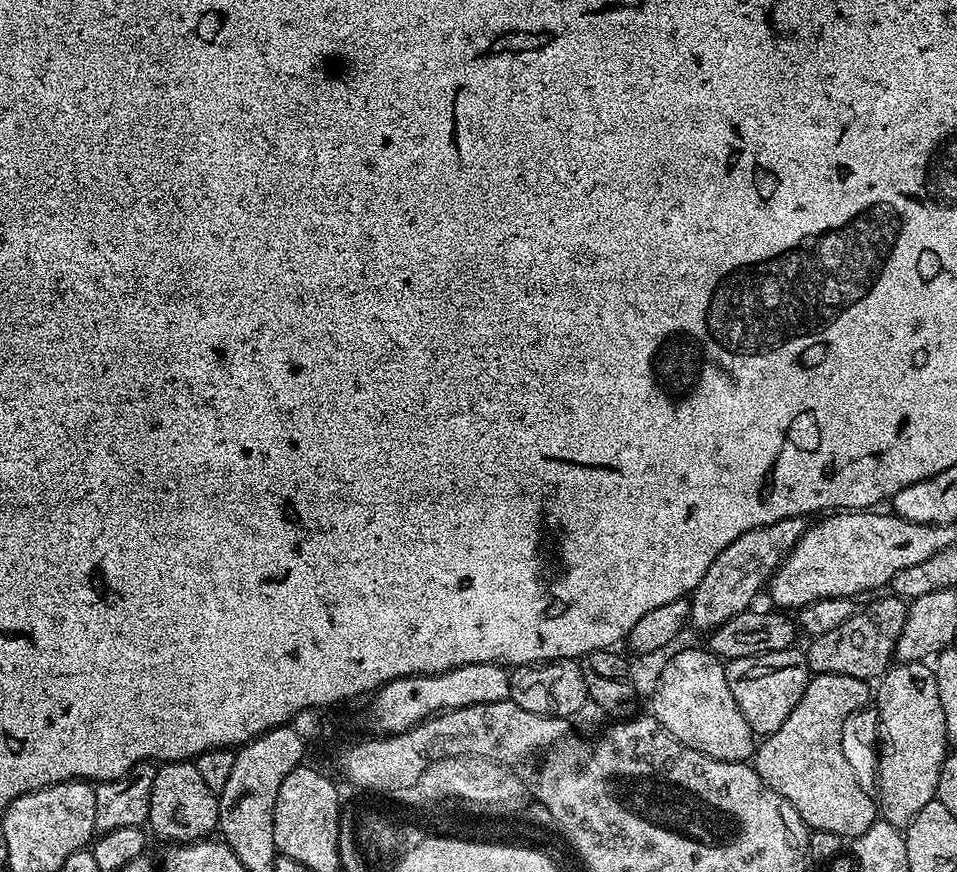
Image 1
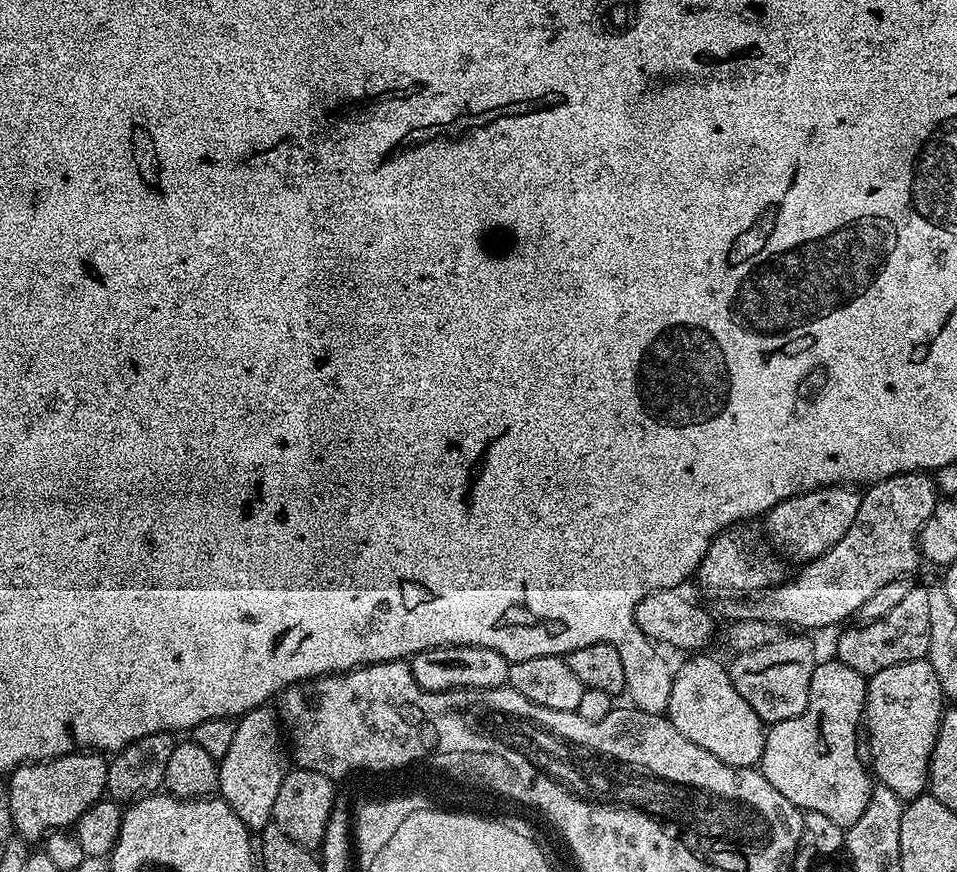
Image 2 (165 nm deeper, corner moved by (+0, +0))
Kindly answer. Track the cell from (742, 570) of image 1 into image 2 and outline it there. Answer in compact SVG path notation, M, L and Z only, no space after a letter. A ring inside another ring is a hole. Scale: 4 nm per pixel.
M829 486L816 488L812 492L803 492L786 502L778 502L768 513L764 532L768 535L767 543L777 557L789 556L792 560L807 562L817 560L826 550L842 542L842 534L850 530L854 517L858 514L861 493L852 486Z

